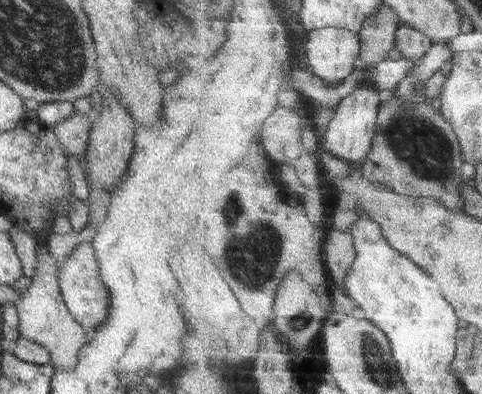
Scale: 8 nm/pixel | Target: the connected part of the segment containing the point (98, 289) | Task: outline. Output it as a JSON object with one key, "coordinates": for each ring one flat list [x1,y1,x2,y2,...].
{"coordinates":[[79,243,71,252,71,255,58,269,58,287,61,298,75,319,77,324,91,332,95,326,99,327,108,319,110,296,107,287,104,286,99,276,99,267,95,262,94,248,90,243]]}

